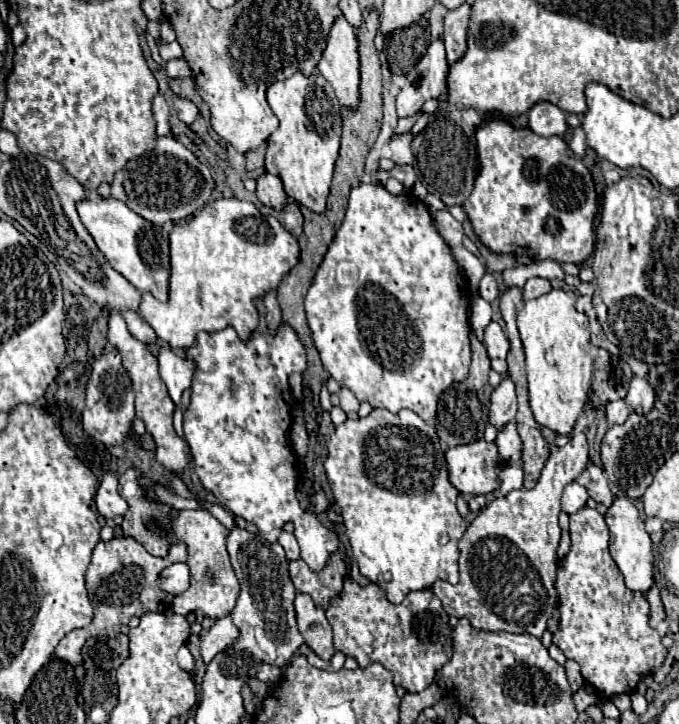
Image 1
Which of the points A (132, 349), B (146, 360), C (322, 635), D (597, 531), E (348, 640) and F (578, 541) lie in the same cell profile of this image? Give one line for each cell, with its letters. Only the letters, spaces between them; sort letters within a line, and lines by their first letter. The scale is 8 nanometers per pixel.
A B
C
D F
E

